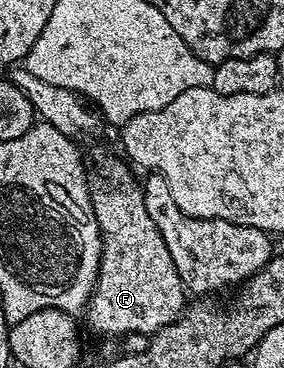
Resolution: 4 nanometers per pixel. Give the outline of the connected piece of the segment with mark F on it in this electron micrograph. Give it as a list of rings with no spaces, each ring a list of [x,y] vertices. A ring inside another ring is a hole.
[[[99,156],[97,179],[95,175],[91,183],[93,215],[101,236],[101,264],[87,316],[90,329],[97,335],[124,337],[139,333],[151,337],[179,318],[187,306],[187,292],[171,253],[167,253],[167,241],[163,241],[147,213],[142,184],[133,176],[134,168],[121,159]]]

